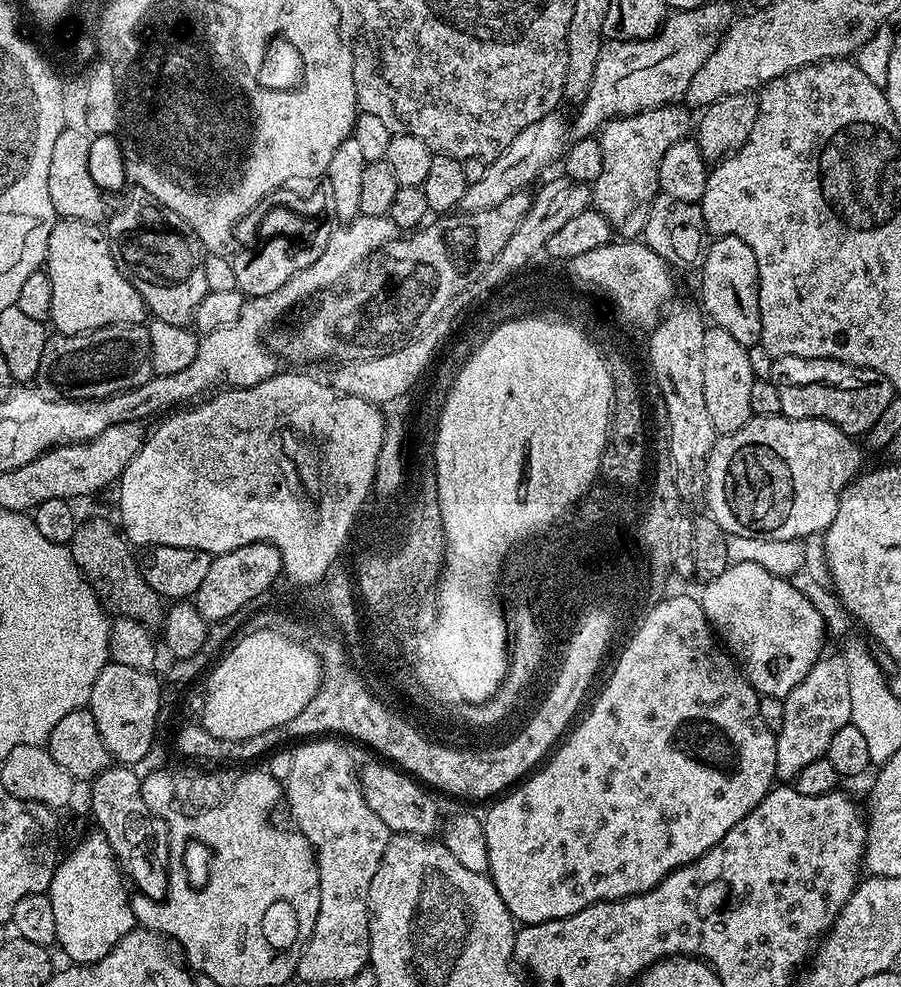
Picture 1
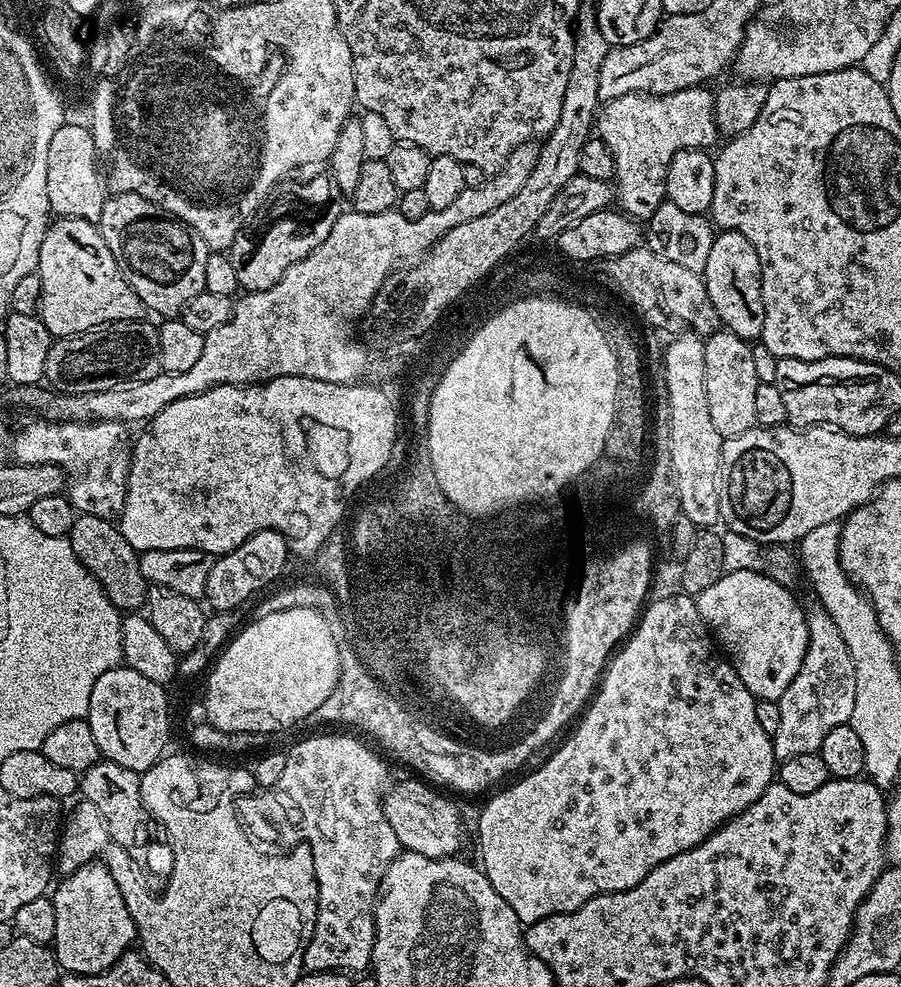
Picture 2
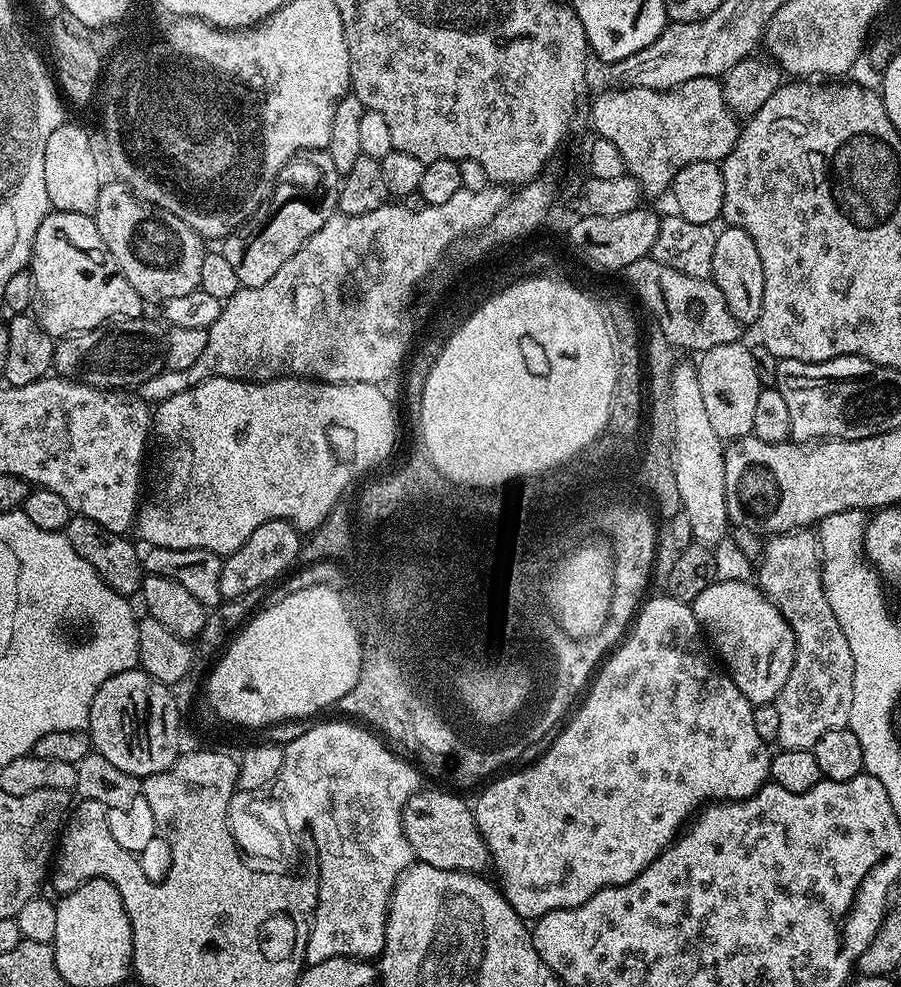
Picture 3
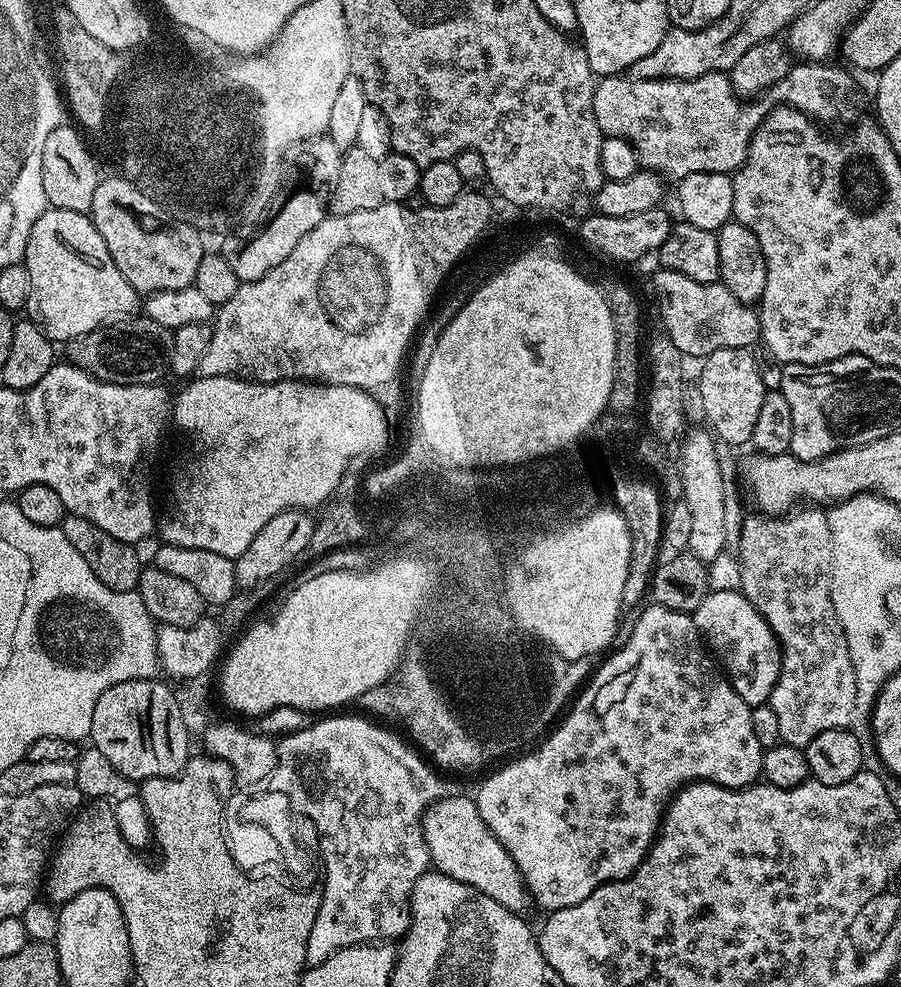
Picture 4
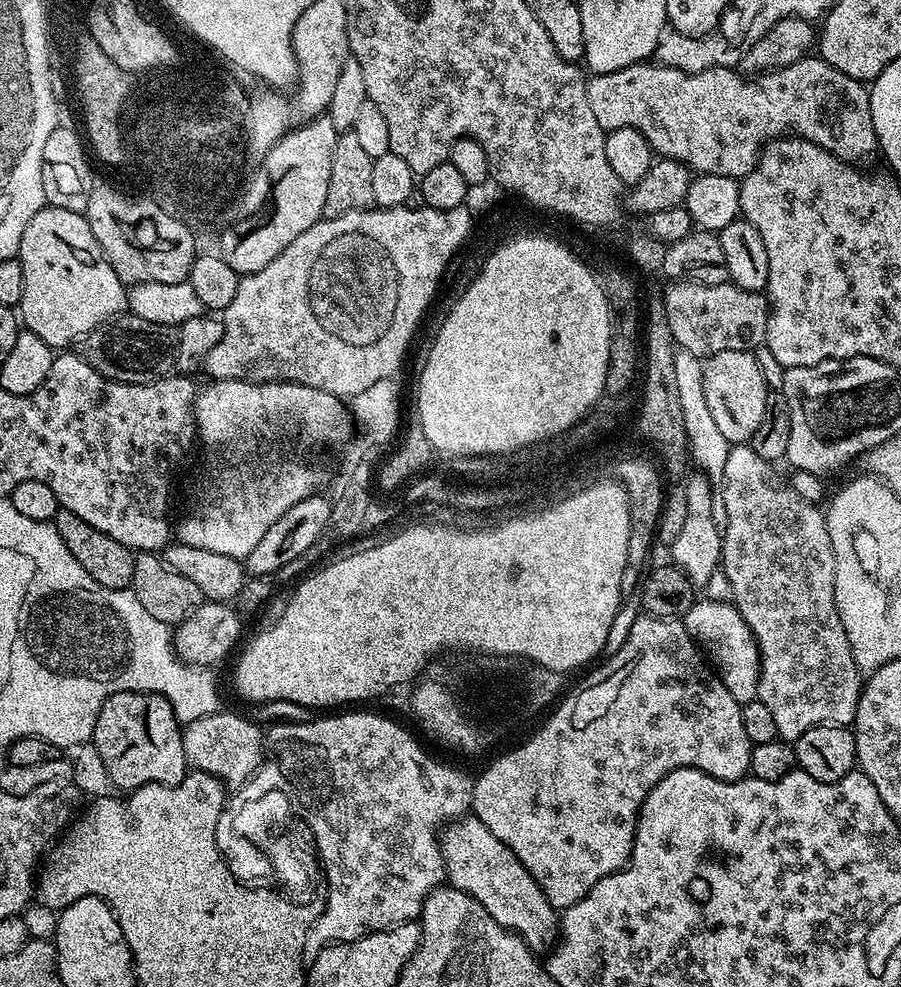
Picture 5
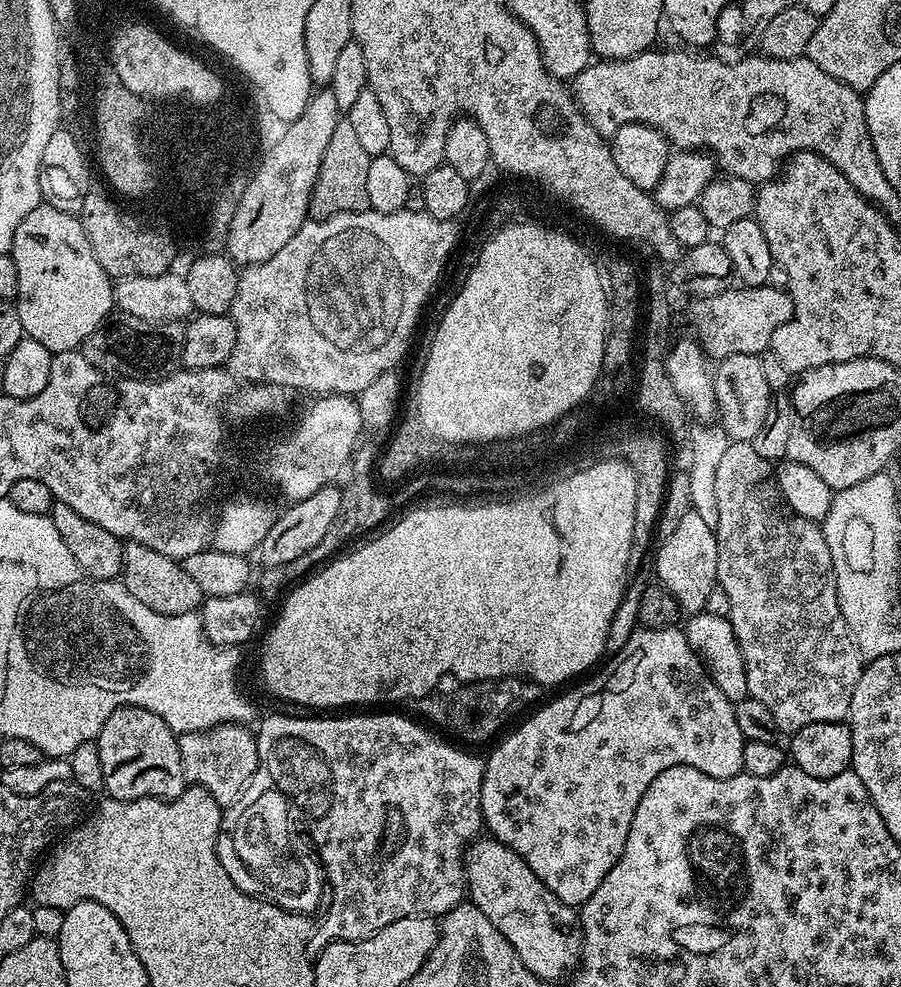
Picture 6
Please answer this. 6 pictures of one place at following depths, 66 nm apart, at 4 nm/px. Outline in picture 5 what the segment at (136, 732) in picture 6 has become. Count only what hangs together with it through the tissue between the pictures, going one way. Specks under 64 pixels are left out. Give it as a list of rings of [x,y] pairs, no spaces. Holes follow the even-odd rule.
[[[119,692],[108,696],[98,714],[90,743],[102,754],[106,770],[117,789],[135,790],[147,784],[180,784],[186,775],[186,761],[182,746],[181,721],[176,719],[172,703],[153,692]]]

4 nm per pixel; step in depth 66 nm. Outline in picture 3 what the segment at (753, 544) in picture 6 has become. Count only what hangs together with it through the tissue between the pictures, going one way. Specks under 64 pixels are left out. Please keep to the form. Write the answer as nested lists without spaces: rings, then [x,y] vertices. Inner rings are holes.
[[[793,530],[781,532],[767,541],[764,553],[758,562],[758,587],[768,599],[778,606],[778,610],[792,627],[796,639],[794,666],[790,670],[790,678],[786,678],[786,686],[774,701],[778,710],[778,738],[775,743],[780,748],[790,750],[806,750],[813,748],[830,730],[847,728],[850,718],[850,702],[854,698],[854,658],[850,655],[850,645],[846,643],[846,634],[842,634],[842,626],[838,626],[838,618],[834,618],[834,610],[830,610],[830,602],[826,602],[826,590],[822,582],[822,557],[817,533],[812,530]]]

